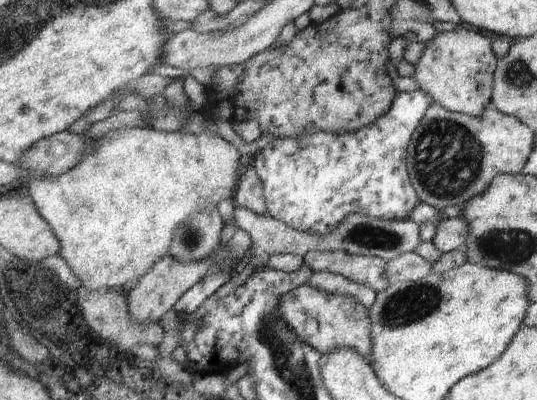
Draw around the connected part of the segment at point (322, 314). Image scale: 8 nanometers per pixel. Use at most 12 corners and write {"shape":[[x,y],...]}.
{"shape":[[303,285],[282,298],[288,325],[322,355],[358,350],[372,366],[370,310]]}

